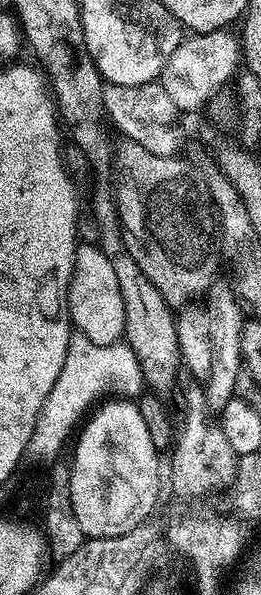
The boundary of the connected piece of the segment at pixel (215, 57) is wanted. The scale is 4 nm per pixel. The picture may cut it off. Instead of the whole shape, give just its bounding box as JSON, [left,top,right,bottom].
[161,29,240,112]

